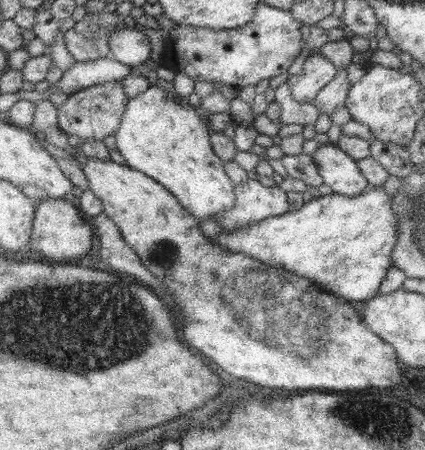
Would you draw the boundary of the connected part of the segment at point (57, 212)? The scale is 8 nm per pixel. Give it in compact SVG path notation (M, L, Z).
M48 198L37 200L32 235L29 245L42 256L54 262L69 262L72 258L85 258L92 248L94 230L92 222L74 204L64 199Z

